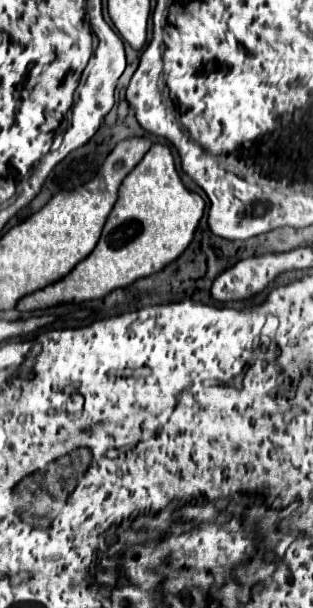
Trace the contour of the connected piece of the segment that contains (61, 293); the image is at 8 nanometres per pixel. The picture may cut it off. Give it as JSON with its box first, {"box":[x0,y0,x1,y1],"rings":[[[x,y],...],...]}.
{"box":[18,144,204,312],"rings":[[[154,144],[144,160],[126,176],[118,192],[118,202],[108,216],[102,236],[88,258],[84,258],[68,276],[62,280],[36,290],[18,300],[20,312],[32,312],[48,308],[60,302],[86,302],[104,298],[116,288],[128,286],[138,278],[160,272],[164,266],[174,262],[192,242],[198,222],[204,214],[204,200],[196,192],[190,192],[176,166],[172,152],[166,144]]]}

